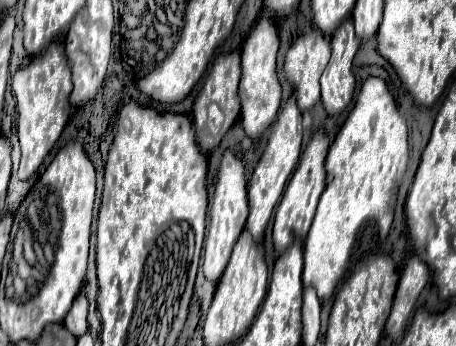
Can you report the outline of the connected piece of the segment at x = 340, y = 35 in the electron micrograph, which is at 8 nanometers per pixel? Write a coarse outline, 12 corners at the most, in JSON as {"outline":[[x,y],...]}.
{"outline":[[344,21],[332,35],[322,83],[328,115],[342,113],[356,89],[352,59],[360,39]]}

